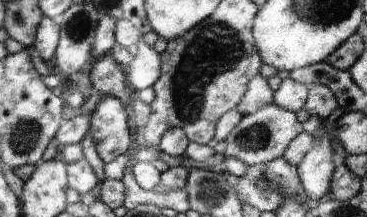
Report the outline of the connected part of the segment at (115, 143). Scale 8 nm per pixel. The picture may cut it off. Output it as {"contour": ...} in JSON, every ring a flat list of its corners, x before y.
{"contour":[[102,94,99,103,90,118,90,134,96,144,98,156,105,163,130,152,130,134,128,134,128,114,126,108,112,94]]}

